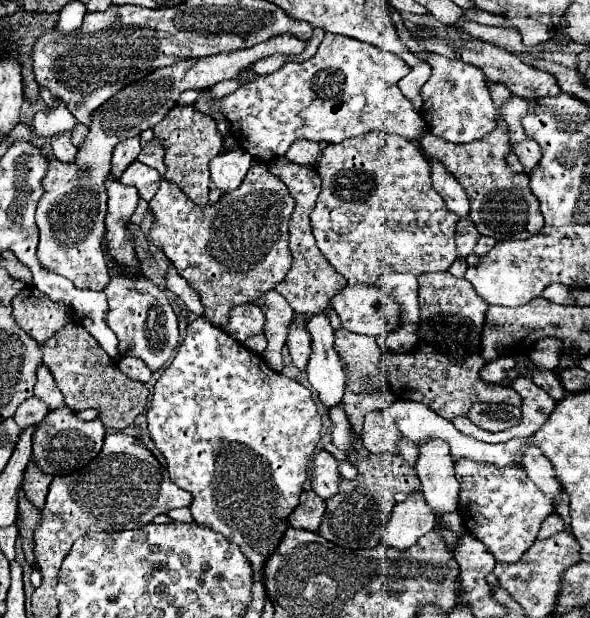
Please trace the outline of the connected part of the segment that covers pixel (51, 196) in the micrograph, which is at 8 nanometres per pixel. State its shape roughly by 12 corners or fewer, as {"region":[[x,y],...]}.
{"region":[[293,34],[187,58],[101,104],[71,164],[49,158],[37,260],[77,288],[109,284],[103,252],[113,148],[185,90],[235,78]]}

